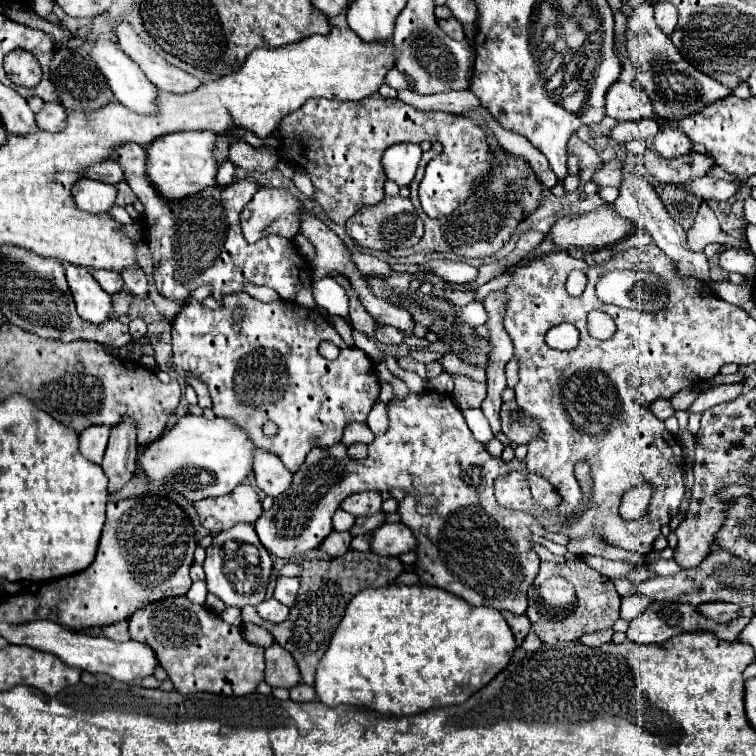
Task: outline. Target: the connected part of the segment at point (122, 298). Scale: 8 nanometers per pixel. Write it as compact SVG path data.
M120 291L112 297L112 311L110 311L110 317L112 319L118 319L118 317L124 317L124 315L130 315L132 313L132 301L134 297L128 293L128 291Z

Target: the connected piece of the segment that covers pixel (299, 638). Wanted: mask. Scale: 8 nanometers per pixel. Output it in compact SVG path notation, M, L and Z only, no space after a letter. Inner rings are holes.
M348 551L342 557L334 557L330 561L304 561L302 563L304 571L300 575L302 587L296 605L290 609L290 617L284 623L268 623L262 621L264 625L276 639L278 645L282 645L286 651L292 653L296 659L302 681L308 685L314 685L314 675L316 667L324 655L324 651L330 645L330 639L342 621L342 615L346 611L346 605L350 599L366 587L384 587L392 583L400 573L402 573L402 563L398 557L380 557L372 551L368 553L358 553L358 551Z

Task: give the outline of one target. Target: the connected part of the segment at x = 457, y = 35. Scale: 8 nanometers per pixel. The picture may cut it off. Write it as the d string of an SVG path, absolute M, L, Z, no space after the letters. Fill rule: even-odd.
M454 17L448 19L448 21L438 21L440 23L440 29L444 29L444 33L452 39L464 39L464 29L462 29L462 23L458 23Z

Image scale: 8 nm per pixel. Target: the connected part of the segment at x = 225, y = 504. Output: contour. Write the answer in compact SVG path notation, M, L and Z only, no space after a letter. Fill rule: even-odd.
M238 485L222 497L208 497L194 503L202 527L210 533L226 531L238 523L254 523L262 515L262 505L250 485Z

